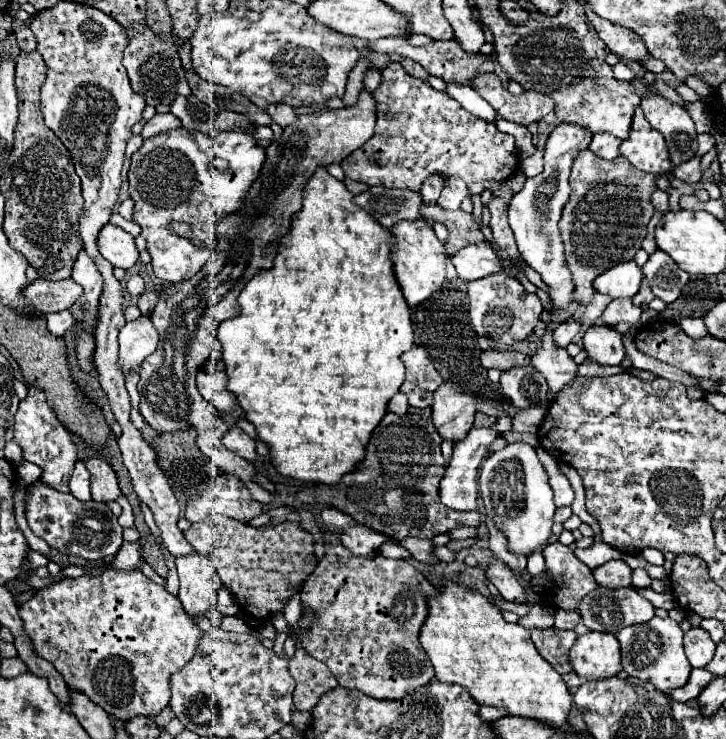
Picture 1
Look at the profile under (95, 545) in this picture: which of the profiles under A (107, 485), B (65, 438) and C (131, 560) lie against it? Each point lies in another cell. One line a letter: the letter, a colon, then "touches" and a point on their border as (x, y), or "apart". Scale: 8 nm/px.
A: touches (99, 501)
B: touches (53, 488)
C: touches (119, 549)

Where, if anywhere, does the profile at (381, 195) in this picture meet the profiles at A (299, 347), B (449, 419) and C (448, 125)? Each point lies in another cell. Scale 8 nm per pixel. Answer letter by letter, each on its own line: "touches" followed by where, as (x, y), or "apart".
A: touches (368, 213)
B: apart
C: touches (395, 188)

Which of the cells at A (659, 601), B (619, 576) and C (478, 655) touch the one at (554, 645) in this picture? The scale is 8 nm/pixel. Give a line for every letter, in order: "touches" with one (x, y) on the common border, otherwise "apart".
A: apart
B: apart
C: touches (542, 656)

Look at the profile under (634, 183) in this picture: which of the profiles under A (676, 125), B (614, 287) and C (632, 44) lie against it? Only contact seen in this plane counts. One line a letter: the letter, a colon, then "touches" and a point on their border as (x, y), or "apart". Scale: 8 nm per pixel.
A: apart
B: touches (606, 270)
C: apart

